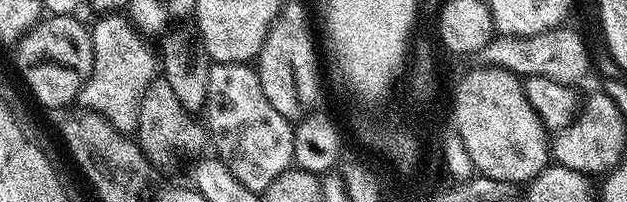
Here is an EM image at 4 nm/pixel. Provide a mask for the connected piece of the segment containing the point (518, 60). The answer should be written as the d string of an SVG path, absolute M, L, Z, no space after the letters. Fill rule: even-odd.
M566 29L545 30L523 38L495 36L483 48L481 61L487 66L502 66L523 79L544 76L565 86L574 86L585 76L586 69L590 66L590 54L586 51L585 40L576 31Z

